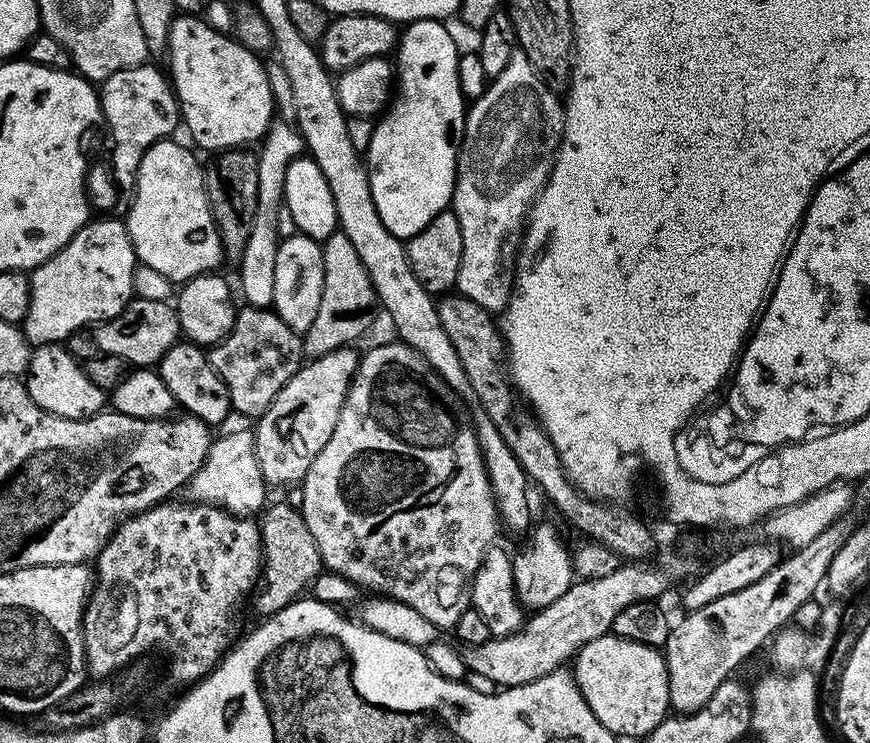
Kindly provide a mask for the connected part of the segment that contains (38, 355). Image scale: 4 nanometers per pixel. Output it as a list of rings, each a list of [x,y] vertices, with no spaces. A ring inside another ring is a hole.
[[[54,343],[32,348],[28,370],[23,377],[30,398],[34,398],[34,402],[42,410],[62,418],[80,420],[97,416],[106,408],[105,389],[94,386],[94,382],[86,378],[81,361],[76,361],[64,347],[63,343]]]

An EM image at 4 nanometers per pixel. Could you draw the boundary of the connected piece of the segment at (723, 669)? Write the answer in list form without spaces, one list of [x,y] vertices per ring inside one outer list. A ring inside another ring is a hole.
[[[847,519],[836,520],[814,542],[806,546],[795,549],[791,553],[792,557],[781,559],[770,574],[758,578],[751,586],[746,586],[746,590],[738,590],[734,594],[726,594],[726,598],[718,598],[718,602],[710,602],[698,610],[684,614],[680,621],[672,624],[672,633],[664,643],[662,653],[669,674],[669,702],[671,711],[676,714],[687,714],[697,712],[714,698],[714,690],[722,686],[733,675],[732,672],[743,660],[748,660],[760,647],[767,645],[777,632],[781,631],[793,619],[795,610],[807,600],[813,599],[817,595],[820,584],[825,583],[830,562],[834,562],[834,554],[842,550],[842,542],[850,538],[853,525]]]

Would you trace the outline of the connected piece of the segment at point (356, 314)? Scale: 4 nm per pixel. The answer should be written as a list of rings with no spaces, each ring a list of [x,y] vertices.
[[[335,231],[320,244],[322,250],[322,302],[318,302],[318,314],[314,322],[302,333],[304,355],[308,360],[317,360],[319,356],[330,354],[339,348],[355,345],[356,339],[372,324],[378,313],[376,291],[358,258],[358,249],[346,238],[342,231]]]

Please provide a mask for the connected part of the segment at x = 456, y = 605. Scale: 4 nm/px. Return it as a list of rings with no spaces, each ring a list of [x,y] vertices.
[[[393,342],[393,344],[380,344],[377,348],[370,349],[368,353],[365,351],[361,355],[360,369],[356,371],[356,377],[348,388],[348,397],[338,418],[338,426],[334,426],[330,442],[326,442],[326,446],[322,446],[320,453],[312,459],[310,470],[302,481],[302,493],[303,503],[299,508],[300,513],[304,516],[314,542],[318,542],[320,563],[329,573],[336,573],[361,589],[369,588],[367,590],[369,593],[406,602],[406,606],[418,610],[422,618],[434,622],[438,630],[455,629],[458,618],[462,618],[462,614],[466,614],[470,606],[470,585],[474,574],[489,548],[497,543],[496,531],[501,531],[502,525],[500,516],[496,512],[490,478],[486,474],[486,466],[480,453],[476,429],[472,426],[470,413],[464,401],[454,390],[450,390],[450,386],[446,386],[446,382],[413,348]]]

